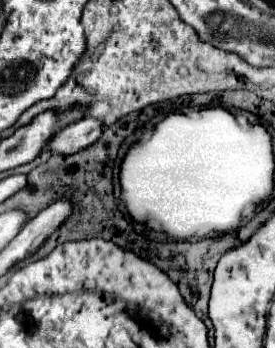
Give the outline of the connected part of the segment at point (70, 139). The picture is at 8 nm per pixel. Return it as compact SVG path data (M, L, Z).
M84 117L72 125L68 125L66 129L62 129L58 135L52 137L52 141L48 143L50 151L60 151L62 155L72 155L80 149L90 147L92 143L98 141L98 137L104 131L104 121L96 119L96 117Z

